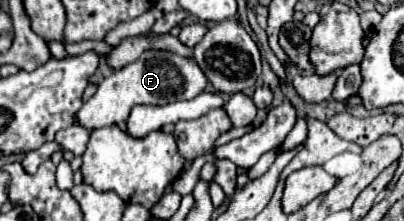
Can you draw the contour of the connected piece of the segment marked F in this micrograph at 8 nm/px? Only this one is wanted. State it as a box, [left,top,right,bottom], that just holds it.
[78,50,208,130]

